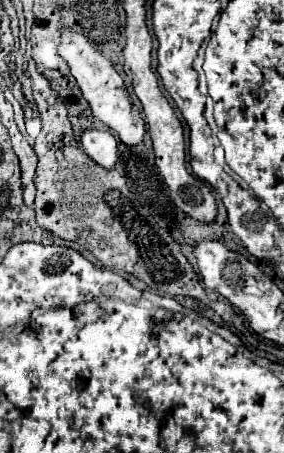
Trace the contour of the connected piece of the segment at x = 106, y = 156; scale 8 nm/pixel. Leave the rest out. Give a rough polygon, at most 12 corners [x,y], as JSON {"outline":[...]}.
{"outline":[[86,130],[82,150],[106,170],[118,162],[110,132]]}

